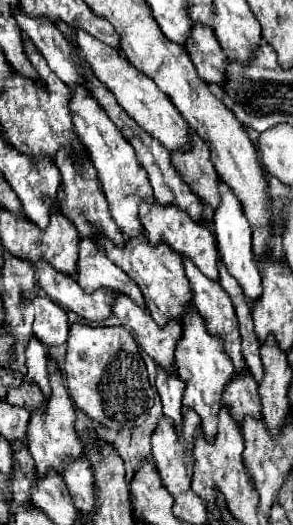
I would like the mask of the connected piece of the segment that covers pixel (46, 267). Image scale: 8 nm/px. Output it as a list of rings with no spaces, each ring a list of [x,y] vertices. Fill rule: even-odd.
[[[38,260],[34,264],[36,274],[38,274],[38,284],[40,288],[48,294],[50,300],[58,302],[60,306],[76,312],[78,316],[96,322],[104,320],[112,314],[110,306],[114,302],[114,292],[108,288],[100,288],[92,294],[84,292],[76,280],[64,272],[58,272],[52,268],[46,260]]]

